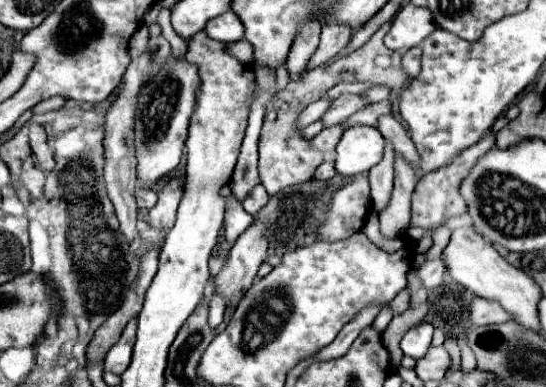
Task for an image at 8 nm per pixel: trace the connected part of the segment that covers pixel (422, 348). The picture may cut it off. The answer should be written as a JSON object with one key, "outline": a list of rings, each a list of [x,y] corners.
{"outline":[[[420,323],[412,329],[406,331],[406,335],[402,337],[400,341],[400,349],[404,355],[410,355],[410,357],[422,357],[428,347],[430,347],[430,341],[432,341],[432,333],[434,333],[434,327],[430,323]]]}

